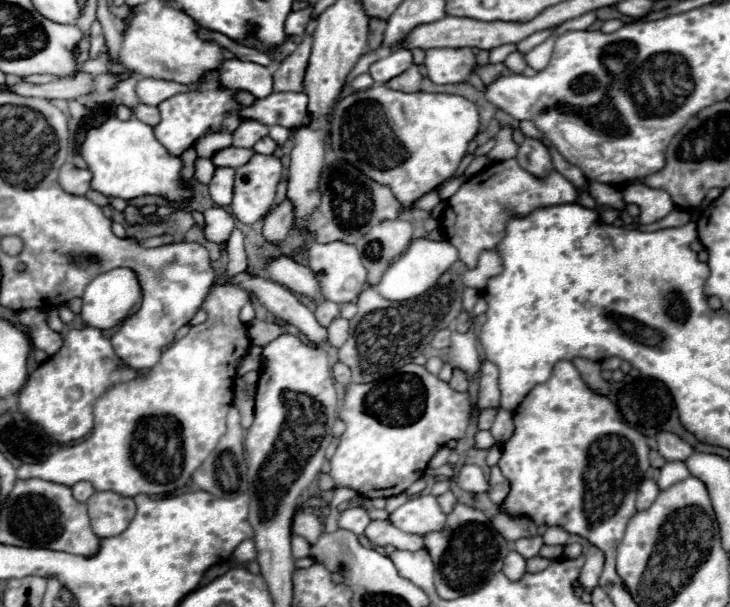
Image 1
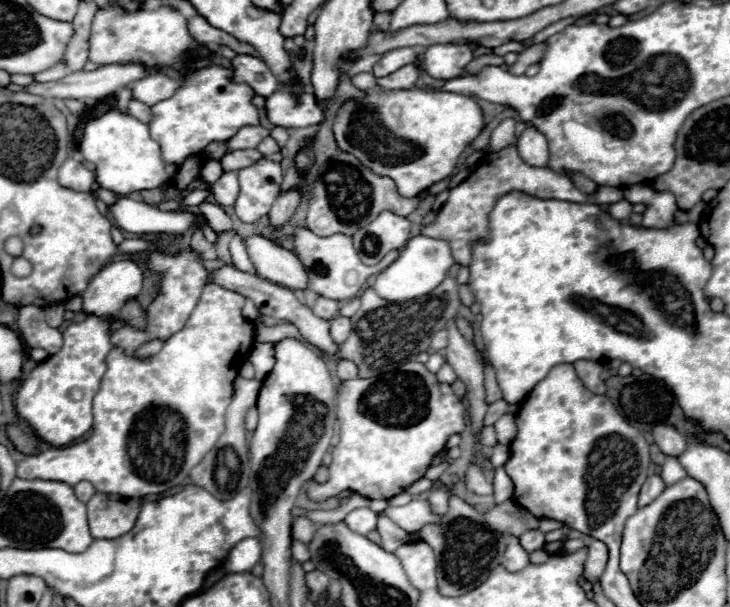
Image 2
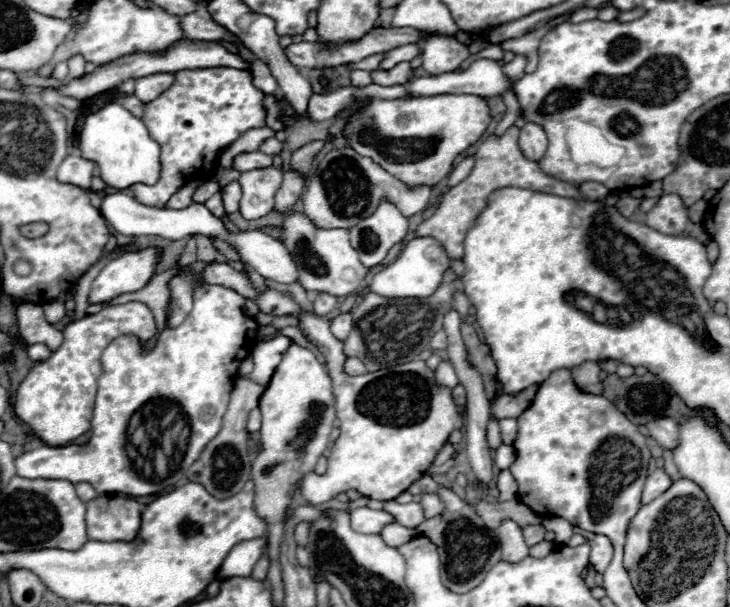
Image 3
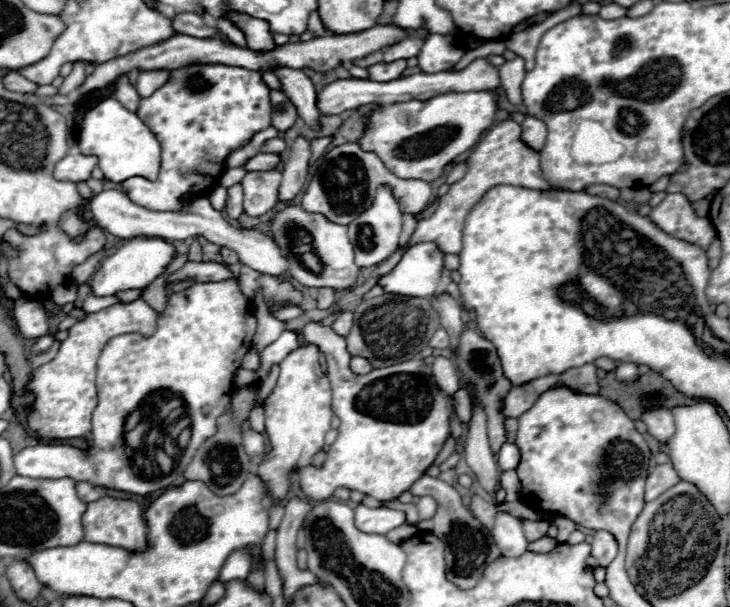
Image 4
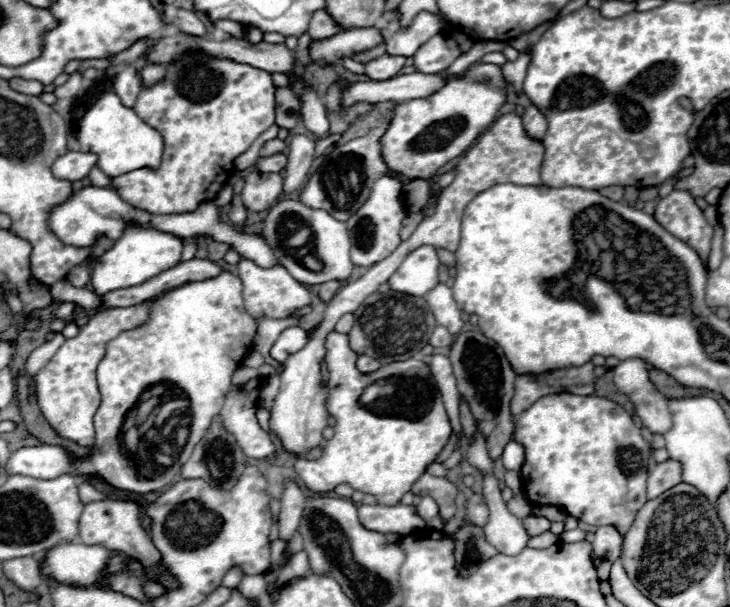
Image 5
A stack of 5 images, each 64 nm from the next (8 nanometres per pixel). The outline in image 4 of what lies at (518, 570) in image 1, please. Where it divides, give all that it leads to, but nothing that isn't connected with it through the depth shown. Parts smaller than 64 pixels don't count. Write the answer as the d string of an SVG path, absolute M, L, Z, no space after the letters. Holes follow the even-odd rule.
M496 512L490 536L494 544L500 548L502 556L516 558L528 550L528 540L522 530L522 520L508 512Z

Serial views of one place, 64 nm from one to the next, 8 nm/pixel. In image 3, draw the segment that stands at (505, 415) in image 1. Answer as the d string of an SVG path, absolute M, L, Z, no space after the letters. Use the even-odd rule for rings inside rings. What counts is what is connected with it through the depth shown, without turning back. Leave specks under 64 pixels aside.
M504 418L504 420L500 420L500 430L502 430L502 440L504 440L504 444L512 444L514 438L516 438L516 430L518 430L516 420L514 420L514 418Z

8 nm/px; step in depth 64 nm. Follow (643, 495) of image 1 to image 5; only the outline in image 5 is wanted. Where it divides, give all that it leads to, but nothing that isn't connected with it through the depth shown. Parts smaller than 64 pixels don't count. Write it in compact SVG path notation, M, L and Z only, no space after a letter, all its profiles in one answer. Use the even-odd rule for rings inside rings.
M666 460L656 464L656 468L648 476L648 500L664 494L672 486L682 482L682 468L676 460Z

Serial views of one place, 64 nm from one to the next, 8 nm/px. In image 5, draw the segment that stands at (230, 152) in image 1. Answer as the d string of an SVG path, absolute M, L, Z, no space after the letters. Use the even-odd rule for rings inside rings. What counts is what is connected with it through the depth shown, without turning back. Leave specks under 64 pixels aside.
M274 154L268 158L260 158L256 164L258 164L260 172L280 172L288 164L288 156L286 154Z

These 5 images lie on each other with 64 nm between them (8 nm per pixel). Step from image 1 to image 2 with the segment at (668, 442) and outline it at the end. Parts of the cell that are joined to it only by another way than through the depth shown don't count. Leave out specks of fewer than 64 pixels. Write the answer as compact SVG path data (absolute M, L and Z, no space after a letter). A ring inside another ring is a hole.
M656 424L652 428L652 436L654 436L654 442L660 446L660 450L668 456L678 456L686 448L684 436L670 424Z

